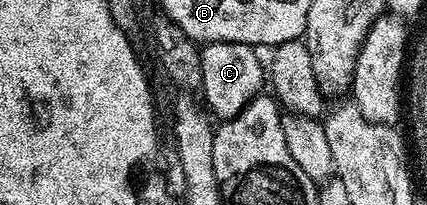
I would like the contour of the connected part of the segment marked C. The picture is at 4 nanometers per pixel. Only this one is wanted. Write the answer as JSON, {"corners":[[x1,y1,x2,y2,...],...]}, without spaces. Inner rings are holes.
{"corners":[[209,43,200,50,202,102,216,120,237,117,237,113,241,113,241,109,245,109,245,105,264,90,265,63,259,60,259,55,256,48,244,43]]}

